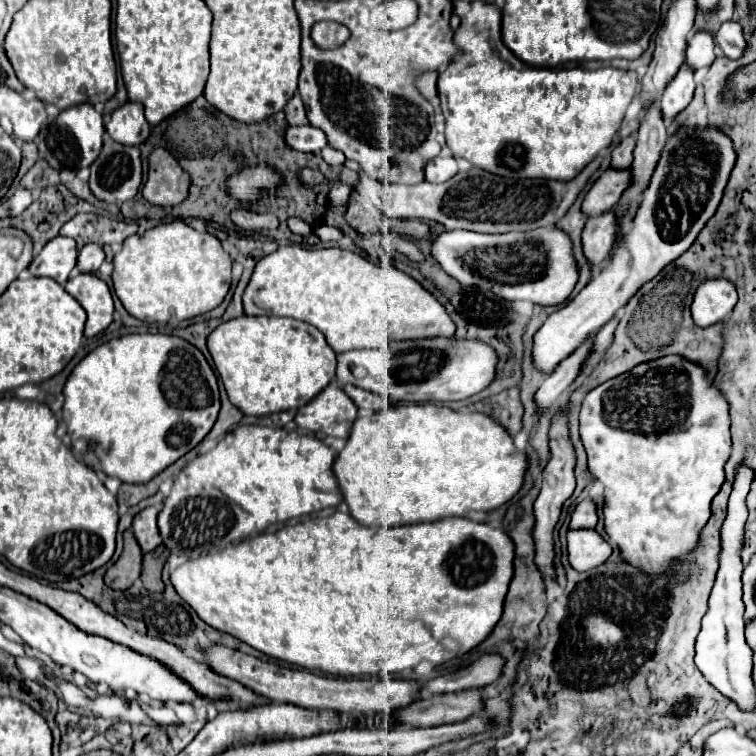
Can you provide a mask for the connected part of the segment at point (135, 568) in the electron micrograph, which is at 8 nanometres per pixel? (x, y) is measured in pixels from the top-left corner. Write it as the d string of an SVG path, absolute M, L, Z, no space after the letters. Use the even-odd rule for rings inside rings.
M131 530L123 532L125 548L121 558L107 570L105 574L105 584L111 586L113 590L127 590L133 586L133 582L141 576L141 562L143 562L143 552L133 536Z

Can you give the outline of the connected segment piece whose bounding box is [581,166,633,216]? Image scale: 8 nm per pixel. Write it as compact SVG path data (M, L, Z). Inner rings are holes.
M631 166L629 168L607 168L587 192L581 210L589 216L597 216L597 214L611 210L613 206L617 206L623 192L631 184L633 184Z

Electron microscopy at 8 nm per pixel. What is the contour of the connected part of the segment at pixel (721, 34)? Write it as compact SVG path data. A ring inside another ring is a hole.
M723 22L721 28L715 32L715 40L721 48L721 54L725 58L739 58L745 50L745 40L743 40L743 30L741 24L735 22Z

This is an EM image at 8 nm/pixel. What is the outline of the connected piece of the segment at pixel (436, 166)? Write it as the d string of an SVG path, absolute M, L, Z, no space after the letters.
M437 156L425 168L425 180L447 182L457 174L457 162L453 156Z

